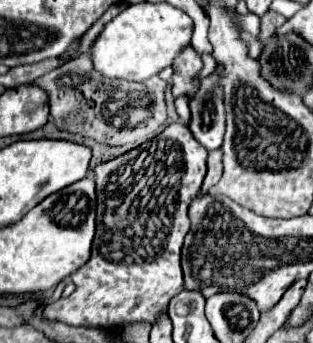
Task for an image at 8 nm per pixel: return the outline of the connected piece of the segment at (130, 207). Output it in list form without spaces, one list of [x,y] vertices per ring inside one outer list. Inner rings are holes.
[[[171,123],[157,137],[141,143],[139,147],[127,151],[121,157],[115,157],[115,159],[111,159],[107,163],[97,165],[95,167],[95,181],[97,181],[97,231],[95,231],[95,239],[93,239],[93,251],[91,251],[89,261],[83,267],[79,267],[79,271],[75,271],[71,275],[71,279],[77,285],[77,289],[69,297],[61,297],[59,301],[55,301],[51,305],[45,305],[45,309],[43,309],[45,321],[57,321],[57,323],[67,323],[67,325],[77,325],[77,327],[79,325],[85,325],[85,327],[91,327],[91,325],[93,327],[117,327],[117,325],[133,323],[133,321],[149,321],[149,323],[153,323],[155,317],[157,317],[157,313],[161,313],[161,311],[167,309],[169,299],[183,291],[183,273],[181,273],[179,257],[181,257],[183,239],[185,239],[185,235],[189,233],[189,227],[191,227],[187,209],[189,209],[193,197],[199,195],[199,189],[201,189],[201,183],[203,183],[205,171],[207,171],[207,149],[191,135],[189,127],[187,125],[181,125],[181,123]]]

